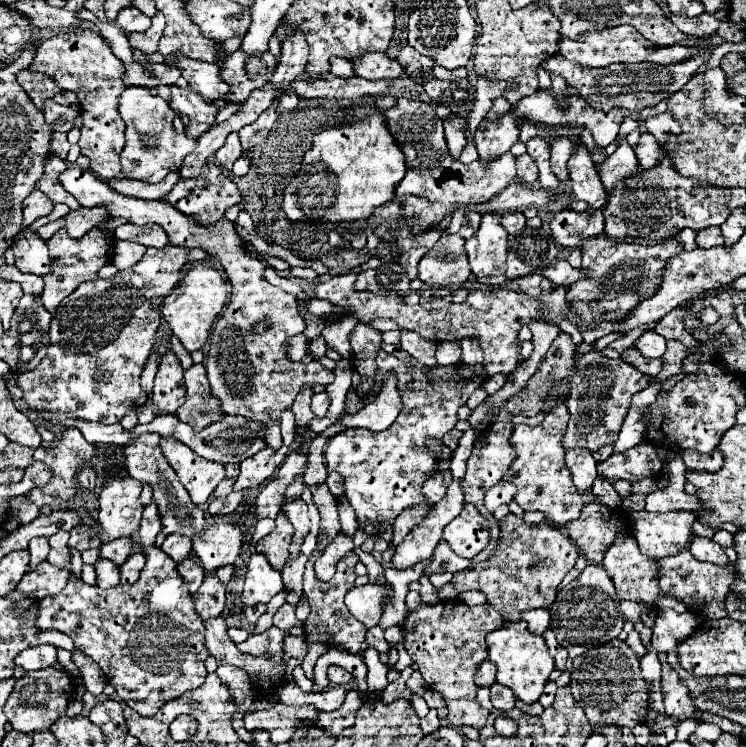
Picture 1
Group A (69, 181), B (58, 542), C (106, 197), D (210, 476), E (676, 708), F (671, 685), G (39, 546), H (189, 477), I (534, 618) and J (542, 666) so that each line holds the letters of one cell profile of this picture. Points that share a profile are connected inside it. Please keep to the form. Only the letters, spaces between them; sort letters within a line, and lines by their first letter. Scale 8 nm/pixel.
A C
B
D H
E F
G
I
J

